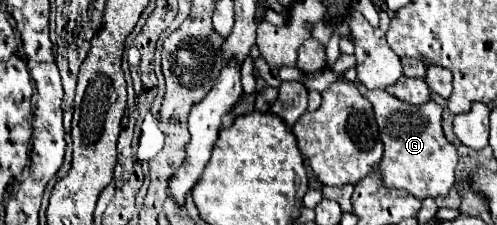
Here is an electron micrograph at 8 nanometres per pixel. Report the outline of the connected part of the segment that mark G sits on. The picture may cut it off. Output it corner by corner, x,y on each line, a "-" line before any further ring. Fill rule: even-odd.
360,84
360,94
372,104
376,122
380,126
380,138
384,142
384,158
376,166
384,174
384,186
404,188
418,200
448,196
456,182
456,148
444,138
442,132
442,106
426,102
422,106
400,104
384,90
368,90

